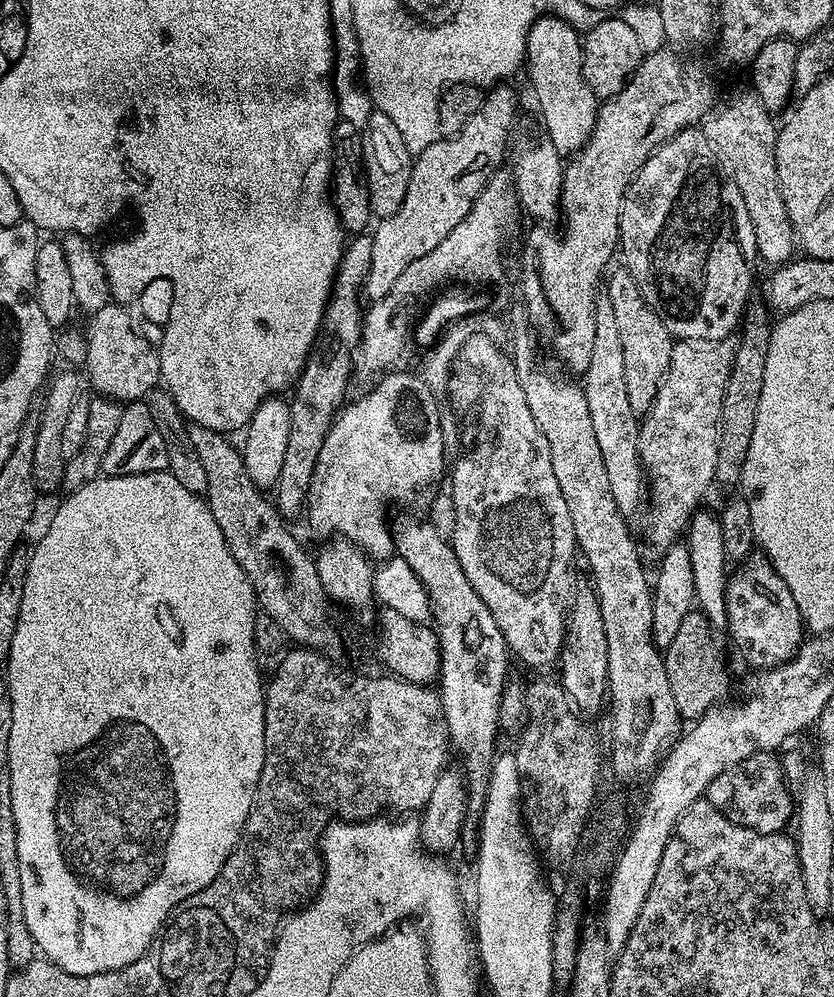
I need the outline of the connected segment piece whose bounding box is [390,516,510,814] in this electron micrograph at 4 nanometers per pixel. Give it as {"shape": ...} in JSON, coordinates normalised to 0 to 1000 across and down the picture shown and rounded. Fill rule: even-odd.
{"shape":[[[480,518],[469,523],[470,545],[472,547],[474,557],[483,560],[487,564],[492,564],[492,570],[496,572],[496,576],[501,576],[501,580],[508,586],[508,591],[513,593],[513,603],[518,606],[517,621],[523,622],[520,625],[520,633],[528,640],[528,677],[525,679],[525,697],[528,706],[532,709],[532,719],[535,720],[535,728],[537,729],[537,741],[541,749],[549,757],[556,761],[554,767],[555,773],[559,775],[559,785],[561,787],[561,813],[566,816],[576,816],[580,813],[580,797],[585,791],[585,771],[592,761],[595,750],[595,732],[600,728],[600,701],[604,698],[604,681],[609,678],[609,658],[612,662],[612,651],[607,640],[602,636],[602,632],[597,628],[597,624],[592,620],[592,616],[588,616],[588,608],[583,608],[583,604],[578,604],[578,600],[573,600],[573,596],[568,592],[568,588],[564,588],[564,584],[559,580],[559,576],[554,572],[554,568],[549,564],[549,560],[544,556],[541,545],[536,541],[528,539],[528,534],[518,526],[512,526],[508,522],[502,522],[499,518]]]}

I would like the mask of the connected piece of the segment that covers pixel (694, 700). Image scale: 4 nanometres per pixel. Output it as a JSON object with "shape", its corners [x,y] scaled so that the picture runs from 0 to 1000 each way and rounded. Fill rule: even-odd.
{"shape":[[[831,612],[823,616],[823,620],[818,620],[813,628],[813,636],[808,636],[808,644],[803,644],[803,648],[794,654],[799,680],[803,680],[803,696],[808,696],[808,708],[813,708],[817,719],[825,724],[838,722],[853,710],[860,709],[865,701],[862,698],[873,690],[873,674],[868,671],[868,662],[863,659],[863,646],[859,643],[857,637],[860,638],[860,635],[849,625],[844,615]]]}

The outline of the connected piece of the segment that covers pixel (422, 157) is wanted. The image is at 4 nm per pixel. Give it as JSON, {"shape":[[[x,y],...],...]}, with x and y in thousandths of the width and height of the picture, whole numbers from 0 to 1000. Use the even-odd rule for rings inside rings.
{"shape":[[[601,82],[584,89],[578,106],[559,126],[543,136],[532,136],[523,140],[511,150],[498,153],[492,175],[492,187],[487,191],[487,199],[482,199],[482,207],[470,217],[462,217],[450,226],[451,233],[445,234],[448,255],[444,261],[444,275],[439,275],[435,296],[442,302],[457,301],[468,295],[468,287],[482,276],[482,271],[492,267],[492,263],[501,263],[506,255],[516,255],[535,235],[564,215],[573,195],[585,186],[585,181],[595,176],[604,160],[604,151],[609,148],[609,139],[614,136],[614,127],[619,124],[619,92],[613,83]]]}

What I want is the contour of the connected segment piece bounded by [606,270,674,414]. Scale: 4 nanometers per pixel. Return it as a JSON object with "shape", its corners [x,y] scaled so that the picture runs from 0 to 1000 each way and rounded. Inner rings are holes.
{"shape":[[[745,271],[731,277],[727,281],[727,296],[731,307],[736,309],[736,320],[746,338],[746,356],[751,362],[751,392],[755,407],[764,415],[776,415],[803,367],[808,338],[799,331],[794,319],[789,319],[787,312],[775,303],[757,273]]]}

